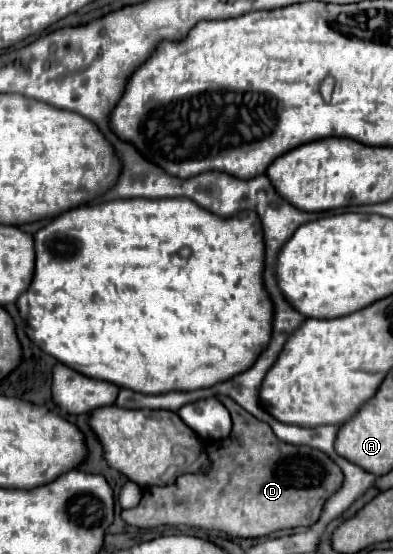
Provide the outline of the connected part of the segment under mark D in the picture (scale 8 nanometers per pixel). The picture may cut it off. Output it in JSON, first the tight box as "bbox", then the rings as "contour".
{"bbox":[121,396,343,538],"contour":[[[219,396],[219,400],[225,404],[225,408],[233,408],[233,432],[225,440],[207,442],[207,454],[213,462],[211,470],[207,474],[183,474],[171,486],[147,488],[139,506],[131,510],[123,510],[121,518],[137,528],[185,524],[203,530],[221,530],[241,538],[259,538],[259,536],[269,536],[277,530],[287,530],[297,526],[309,528],[309,524],[315,524],[317,516],[321,516],[321,508],[325,500],[333,492],[337,492],[337,488],[341,488],[341,480],[343,480],[341,468],[337,468],[337,464],[321,450],[309,446],[293,446],[283,440],[277,440],[269,424],[245,412],[231,398]]]}

